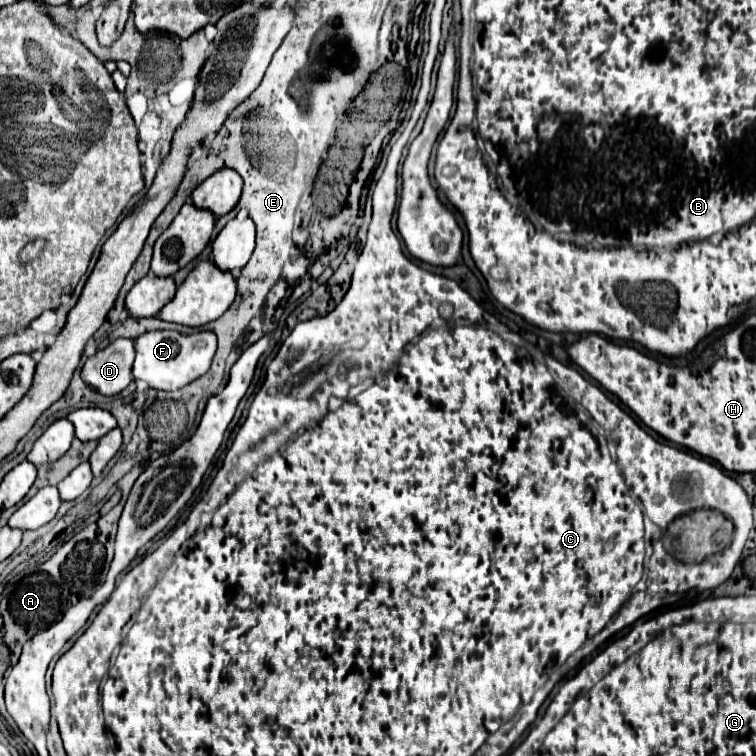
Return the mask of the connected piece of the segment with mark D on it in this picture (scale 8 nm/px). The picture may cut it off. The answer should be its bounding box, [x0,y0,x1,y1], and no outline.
[82,339,134,395]

